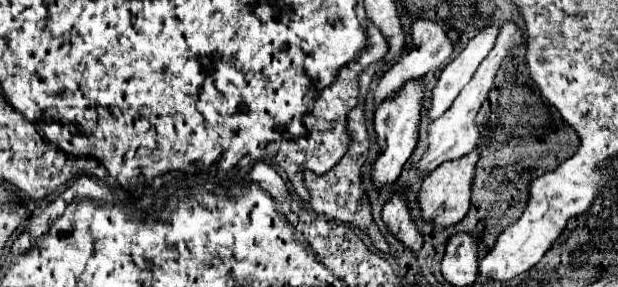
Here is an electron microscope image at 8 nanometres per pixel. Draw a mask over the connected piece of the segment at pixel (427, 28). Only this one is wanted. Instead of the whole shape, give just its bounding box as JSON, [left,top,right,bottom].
[373,20,453,108]

